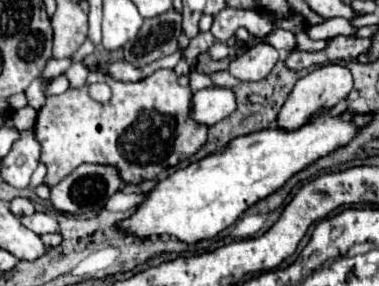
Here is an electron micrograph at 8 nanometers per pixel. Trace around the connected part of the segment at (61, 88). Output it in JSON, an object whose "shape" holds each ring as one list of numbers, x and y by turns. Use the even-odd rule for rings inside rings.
{"shape":[[62,73,60,77,56,77,50,85,48,85,48,91,46,91,46,95,54,95,54,93,64,93,66,89,70,87,70,81,66,79,66,75]]}

